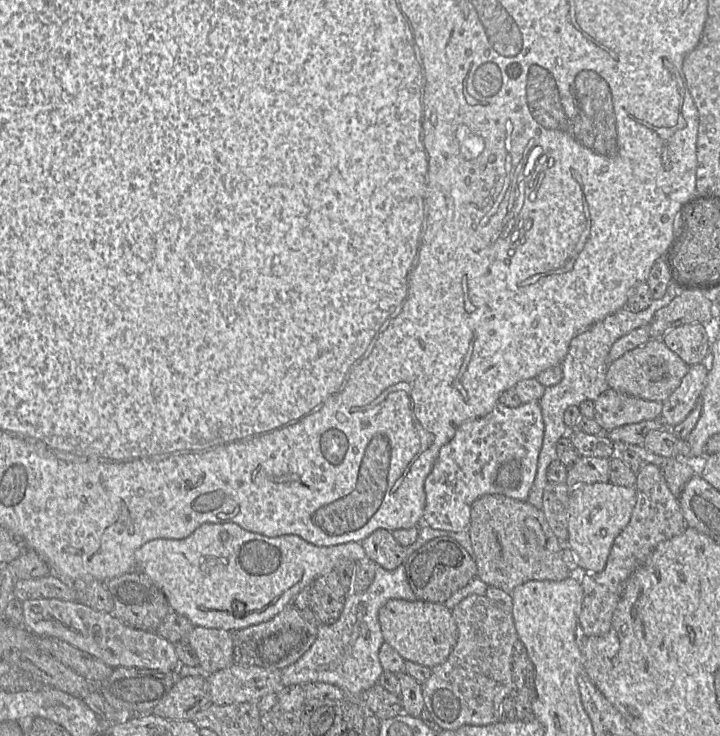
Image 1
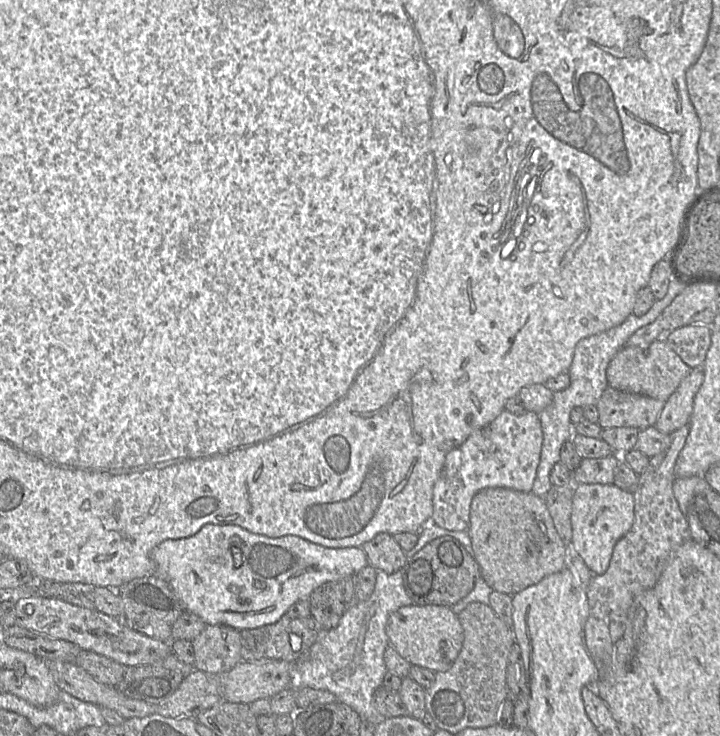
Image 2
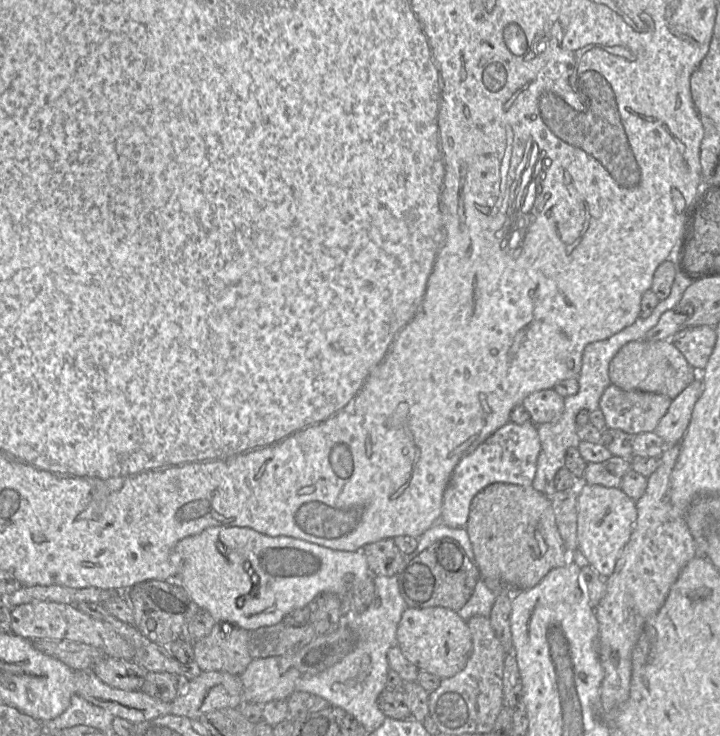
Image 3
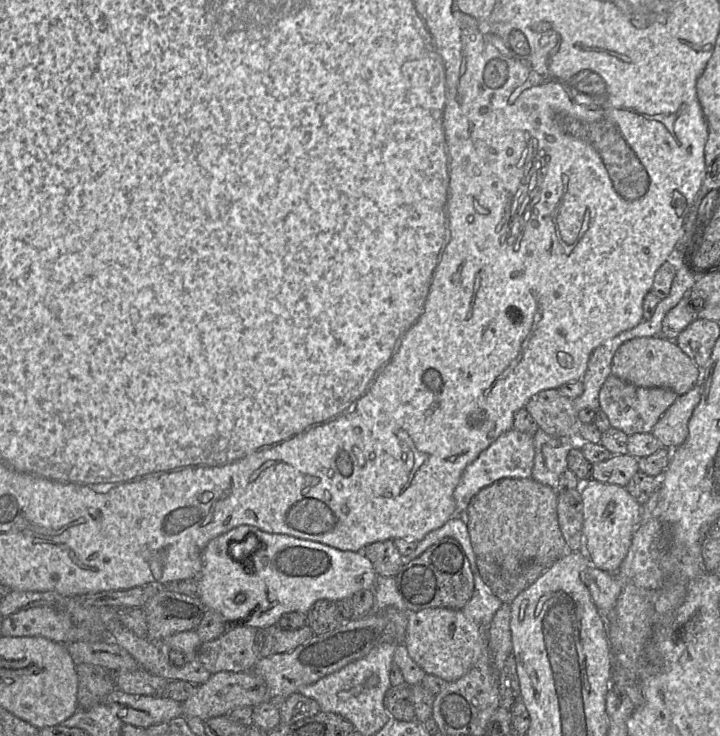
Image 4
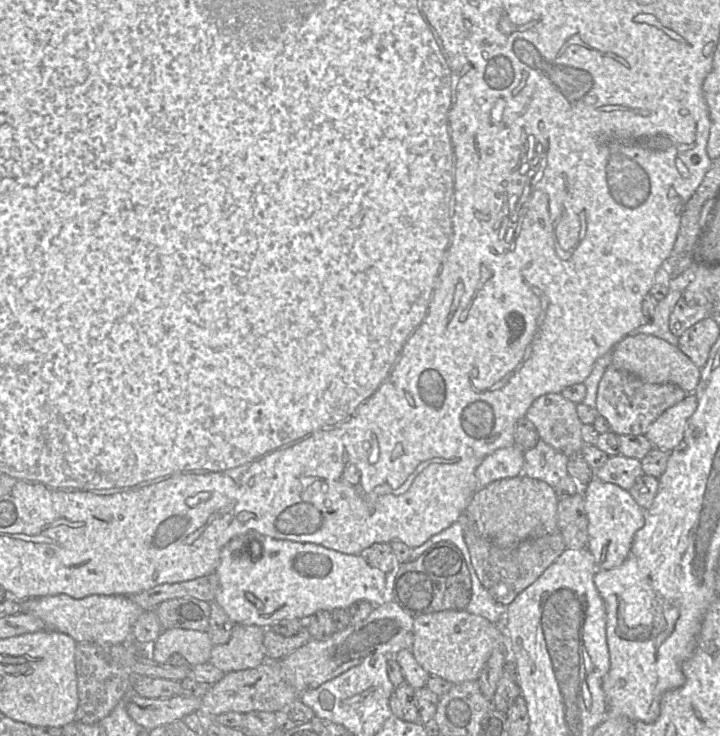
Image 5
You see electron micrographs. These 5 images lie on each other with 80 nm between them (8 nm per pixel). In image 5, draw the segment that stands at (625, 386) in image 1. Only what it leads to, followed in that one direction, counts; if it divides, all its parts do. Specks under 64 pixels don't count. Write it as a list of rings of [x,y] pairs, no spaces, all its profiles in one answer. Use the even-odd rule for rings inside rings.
[[[653,335],[626,336],[613,347],[611,366],[632,374],[651,384],[671,383],[687,393],[695,392],[700,380],[701,368],[697,367],[677,346]]]

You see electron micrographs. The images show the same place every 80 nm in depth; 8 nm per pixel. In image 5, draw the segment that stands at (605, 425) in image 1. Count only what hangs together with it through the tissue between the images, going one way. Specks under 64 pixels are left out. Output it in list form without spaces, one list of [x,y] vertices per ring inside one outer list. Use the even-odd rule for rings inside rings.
[[[609,366],[598,385],[596,409],[617,435],[644,435],[648,427],[668,408],[688,394],[675,384],[651,384],[625,371]]]

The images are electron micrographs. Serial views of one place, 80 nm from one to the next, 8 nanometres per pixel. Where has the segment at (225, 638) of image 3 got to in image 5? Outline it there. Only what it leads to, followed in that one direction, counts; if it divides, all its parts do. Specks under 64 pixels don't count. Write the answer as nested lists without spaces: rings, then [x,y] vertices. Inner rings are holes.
[[[235,625],[226,644],[213,646],[209,663],[225,674],[260,666],[266,661],[265,630],[256,625]]]

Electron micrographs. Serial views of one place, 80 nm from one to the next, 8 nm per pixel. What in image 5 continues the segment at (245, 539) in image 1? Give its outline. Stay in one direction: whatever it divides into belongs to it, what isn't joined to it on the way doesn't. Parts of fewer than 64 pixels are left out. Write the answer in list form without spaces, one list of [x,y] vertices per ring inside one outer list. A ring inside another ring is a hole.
[[[259,533],[255,535],[259,539],[248,537],[236,544],[239,539],[246,537],[238,536],[225,545],[215,570],[219,590],[213,602],[219,604],[235,624],[267,629],[287,618],[307,619],[319,610],[349,608],[360,600],[370,602],[373,608],[386,603],[386,574],[370,566],[360,554],[345,554],[315,543],[275,539]]]

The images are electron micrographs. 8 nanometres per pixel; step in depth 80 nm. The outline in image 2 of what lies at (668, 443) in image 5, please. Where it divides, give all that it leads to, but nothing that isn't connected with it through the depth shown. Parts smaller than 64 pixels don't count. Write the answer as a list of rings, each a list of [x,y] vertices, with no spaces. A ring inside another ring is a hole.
[[[701,368],[692,369],[665,402],[654,425],[660,432],[670,435],[689,424],[694,398],[704,380]]]

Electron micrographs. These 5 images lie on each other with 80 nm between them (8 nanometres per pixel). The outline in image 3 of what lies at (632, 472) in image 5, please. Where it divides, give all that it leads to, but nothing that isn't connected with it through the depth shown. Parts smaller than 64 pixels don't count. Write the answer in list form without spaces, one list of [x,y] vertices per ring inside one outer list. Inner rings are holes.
[[[612,455],[603,462],[587,463],[580,483],[620,488],[623,476],[630,469],[630,459]]]

